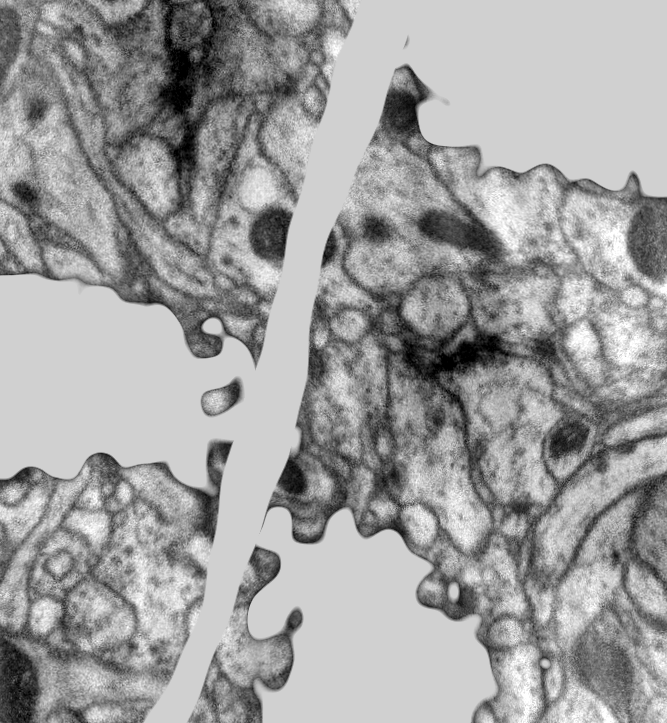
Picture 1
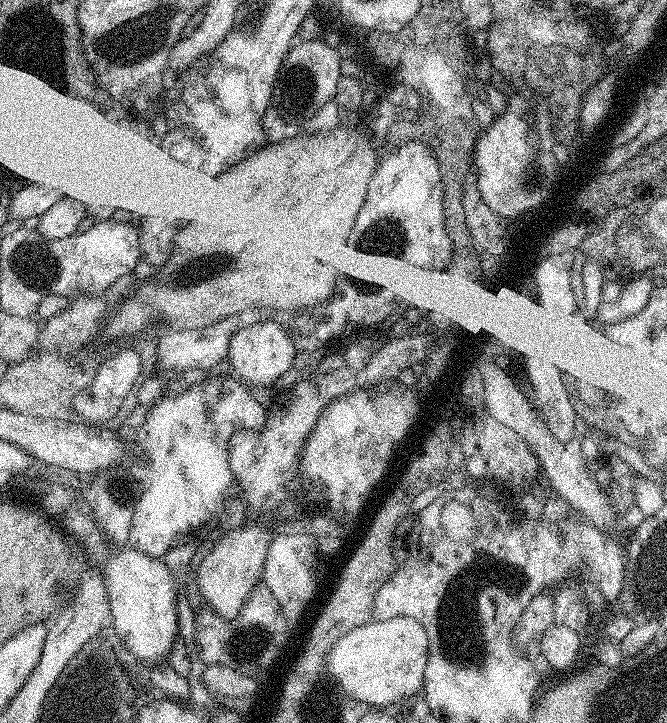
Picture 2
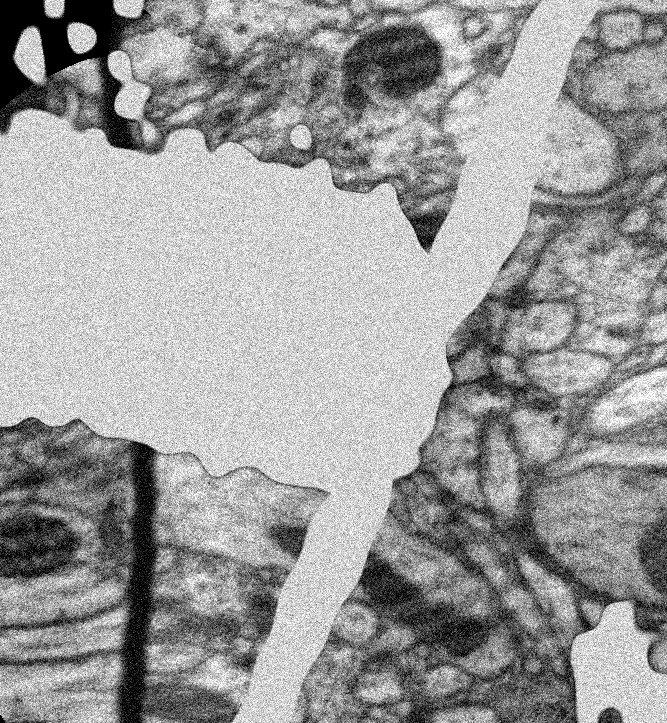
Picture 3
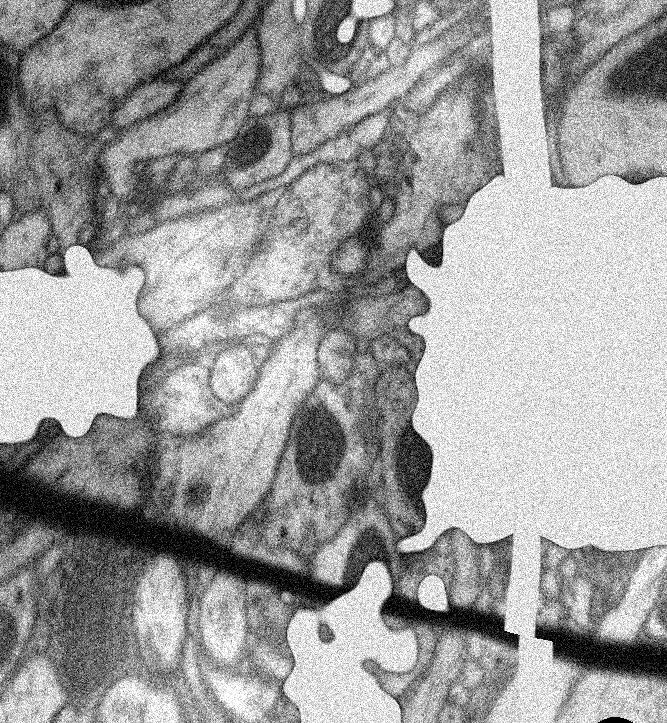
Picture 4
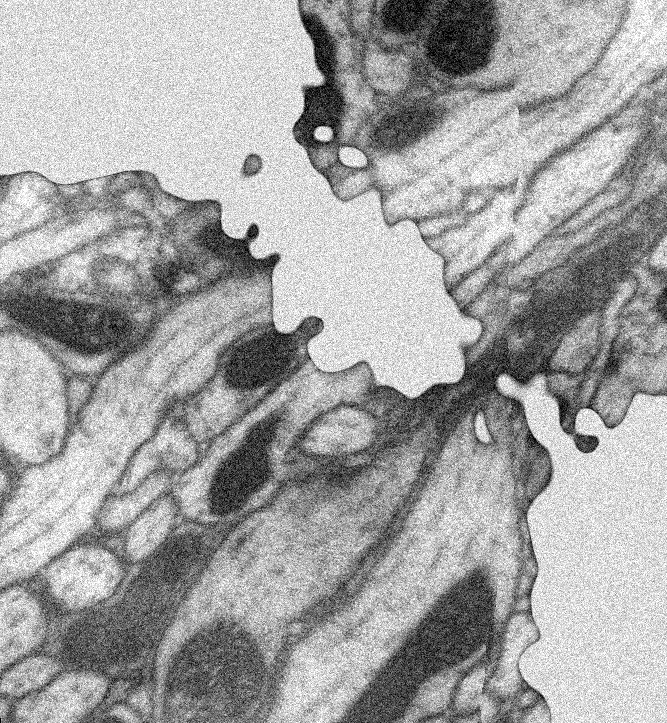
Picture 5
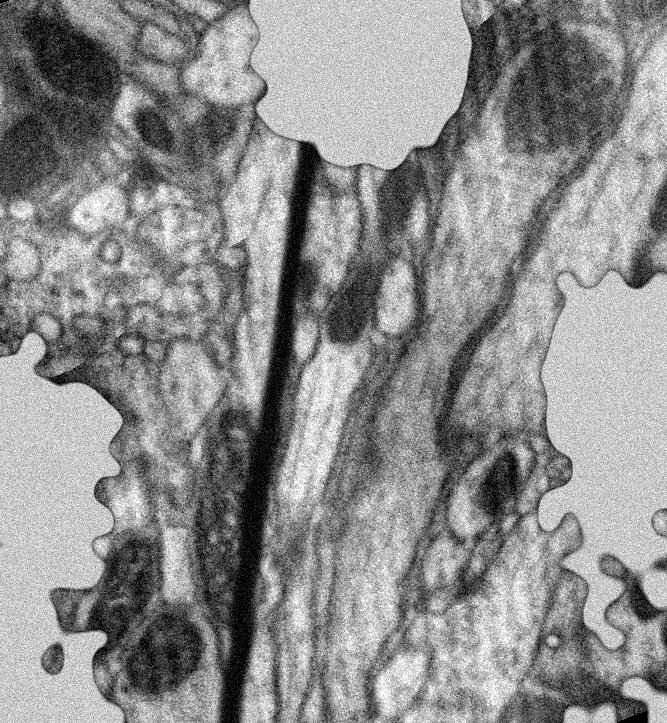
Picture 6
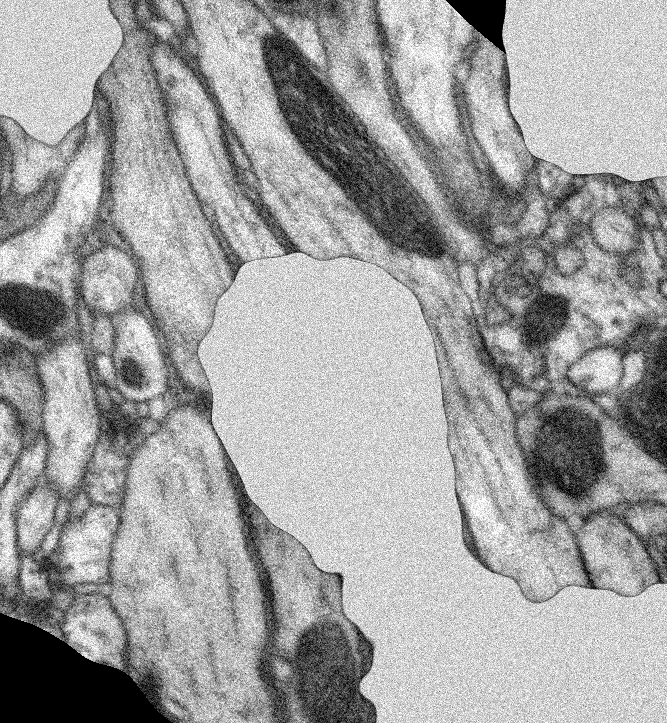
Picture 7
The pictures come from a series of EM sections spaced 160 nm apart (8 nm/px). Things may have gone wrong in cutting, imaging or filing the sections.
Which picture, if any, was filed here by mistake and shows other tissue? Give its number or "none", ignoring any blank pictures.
none

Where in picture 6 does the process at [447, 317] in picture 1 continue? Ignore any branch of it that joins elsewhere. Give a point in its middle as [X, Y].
[395, 302]

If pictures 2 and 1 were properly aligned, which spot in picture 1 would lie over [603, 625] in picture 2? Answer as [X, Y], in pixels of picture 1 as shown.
[6, 587]

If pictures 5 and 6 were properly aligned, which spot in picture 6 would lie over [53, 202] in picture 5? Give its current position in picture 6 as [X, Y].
[77, 207]

